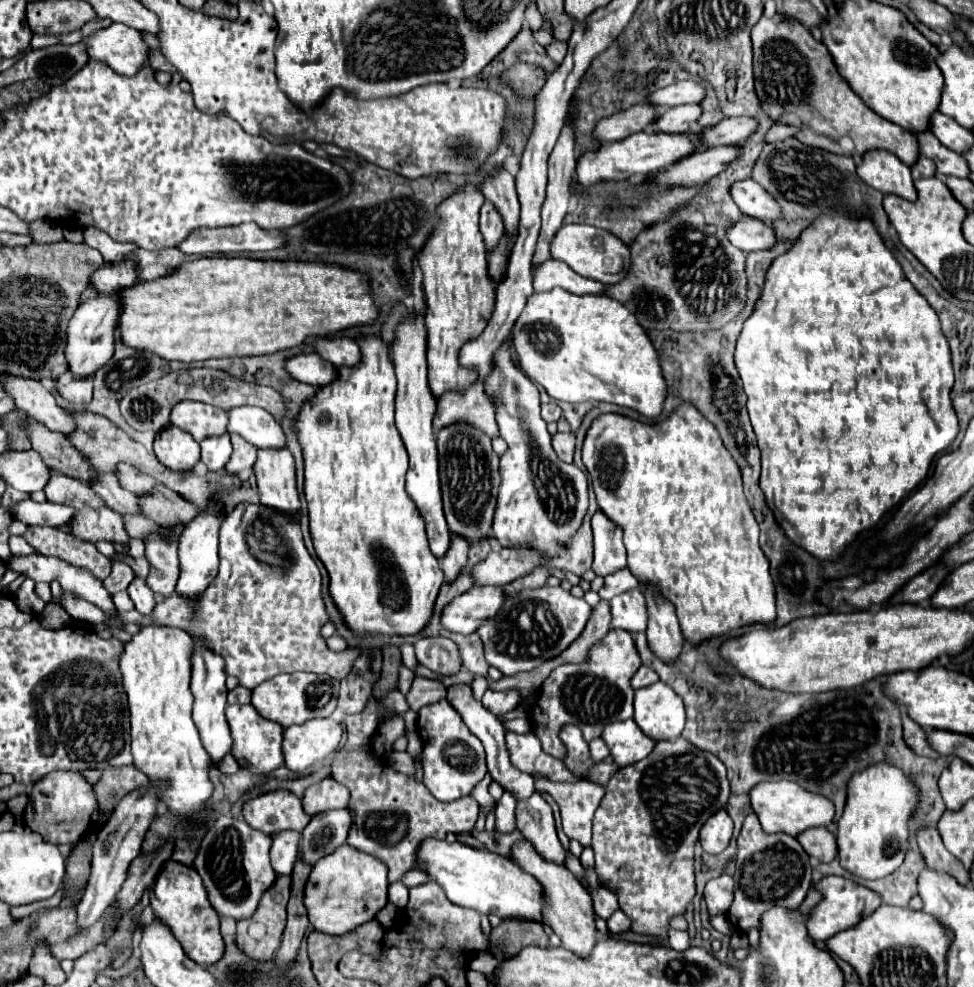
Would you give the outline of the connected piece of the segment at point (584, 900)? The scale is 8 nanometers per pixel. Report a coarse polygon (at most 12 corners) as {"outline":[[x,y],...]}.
{"outline":[[527,842],[511,860],[543,884],[545,924],[587,958],[597,944],[589,892]]}

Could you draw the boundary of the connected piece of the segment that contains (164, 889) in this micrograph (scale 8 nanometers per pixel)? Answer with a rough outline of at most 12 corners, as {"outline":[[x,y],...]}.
{"outline":[[167,860],[151,908],[193,962],[223,956],[219,916],[193,866]]}

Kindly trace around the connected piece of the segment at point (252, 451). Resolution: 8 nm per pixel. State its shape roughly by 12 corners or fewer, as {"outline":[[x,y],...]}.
{"outline":[[231,434],[233,454],[225,468],[231,474],[253,468],[257,448]]}

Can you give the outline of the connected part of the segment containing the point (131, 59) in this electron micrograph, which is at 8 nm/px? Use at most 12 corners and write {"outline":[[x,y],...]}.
{"outline":[[125,24],[85,38],[93,60],[123,76],[149,64],[151,48]]}

